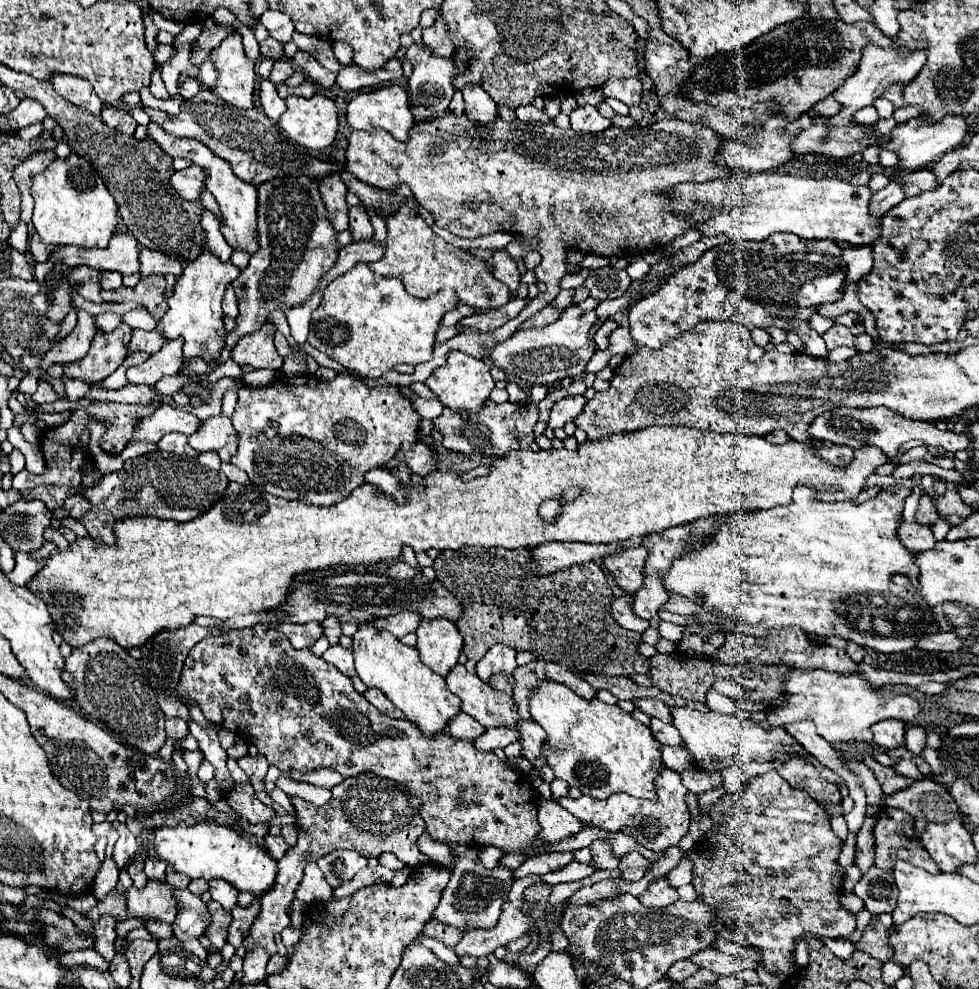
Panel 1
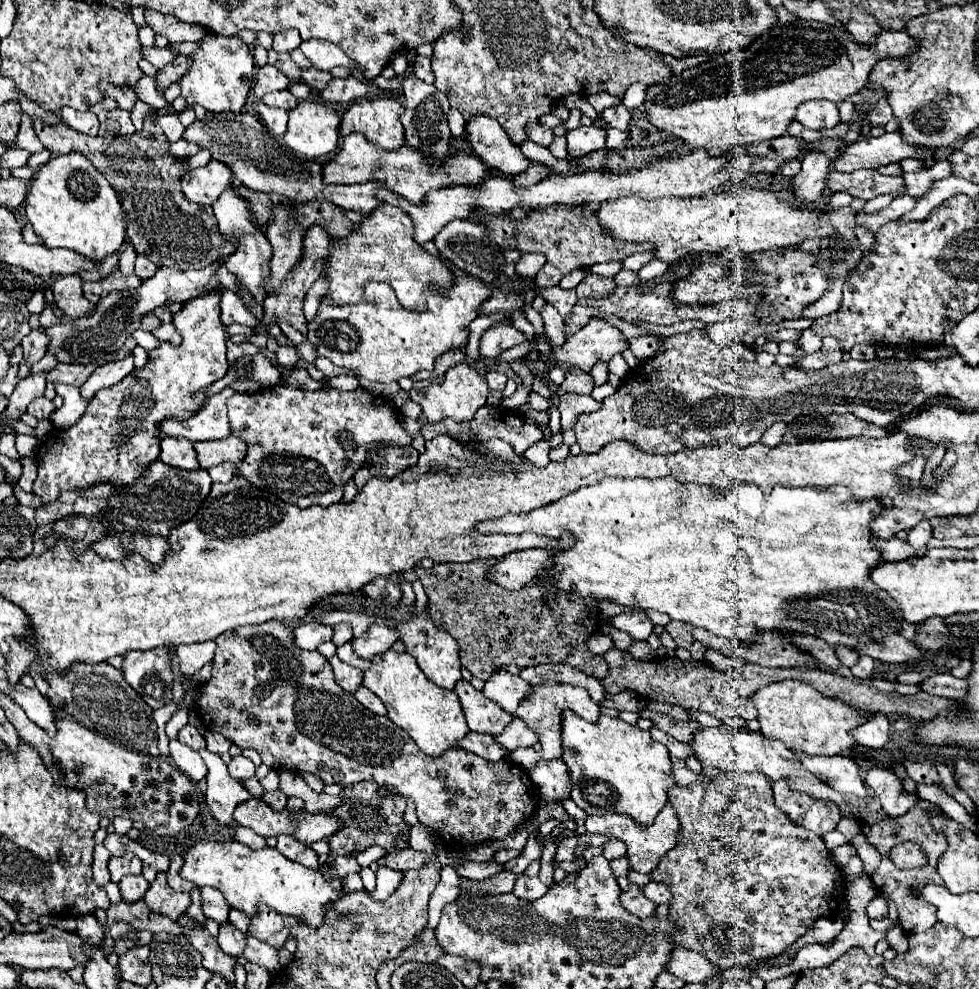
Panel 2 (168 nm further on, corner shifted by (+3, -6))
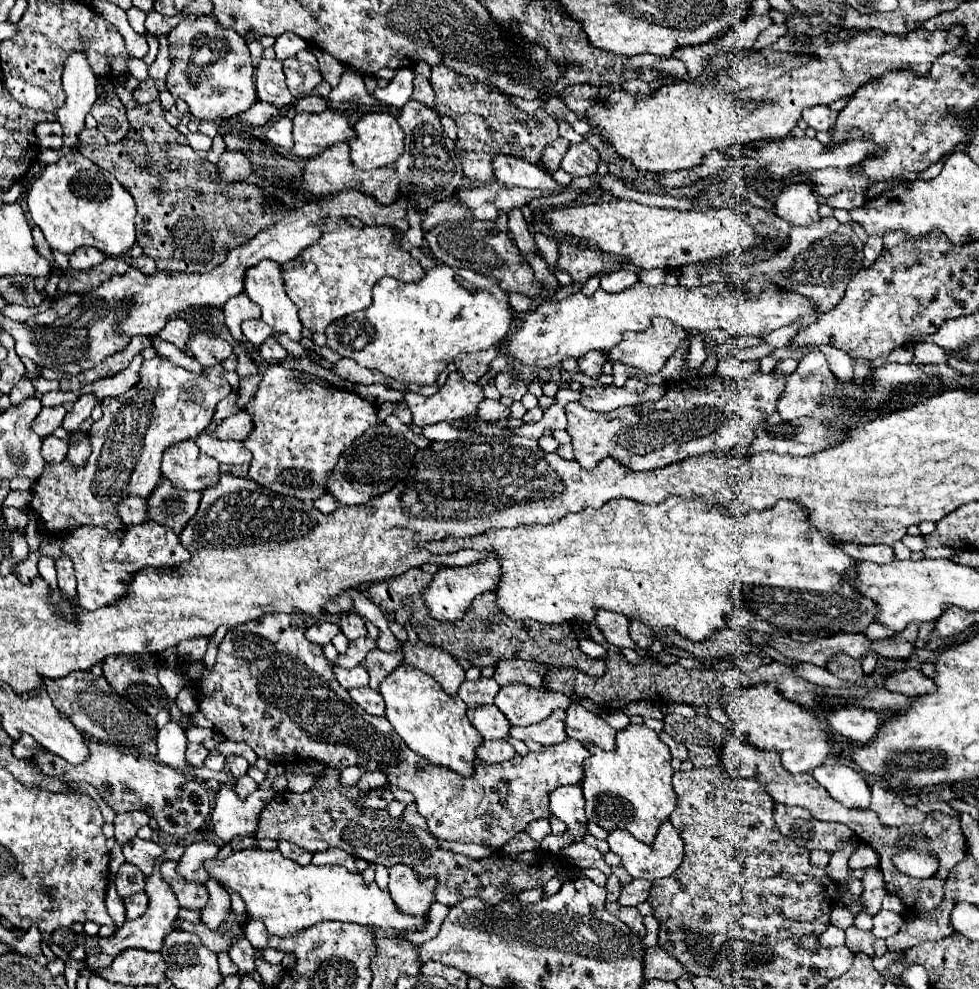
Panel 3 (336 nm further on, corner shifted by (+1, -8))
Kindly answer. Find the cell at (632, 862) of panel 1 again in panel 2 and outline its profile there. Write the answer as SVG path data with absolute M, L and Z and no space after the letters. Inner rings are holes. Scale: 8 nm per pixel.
M628 857L612 859L612 861L610 861L610 867L612 867L612 873L614 873L620 889L626 891L628 885L630 885L630 881L628 881L628 873L630 873L630 861L628 861Z

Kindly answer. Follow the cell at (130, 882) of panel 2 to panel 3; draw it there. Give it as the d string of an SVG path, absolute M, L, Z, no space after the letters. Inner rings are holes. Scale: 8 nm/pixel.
M132 895L130 899L124 899L124 907L126 907L126 919L138 919L146 913L148 907L148 895Z

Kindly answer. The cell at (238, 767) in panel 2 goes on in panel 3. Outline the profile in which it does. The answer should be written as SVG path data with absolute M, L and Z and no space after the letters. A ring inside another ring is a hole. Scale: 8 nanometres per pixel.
M230 755L230 757L226 757L226 765L228 765L230 771L234 773L234 777L242 777L242 775L246 775L246 771L248 771L248 761L246 761L244 757Z

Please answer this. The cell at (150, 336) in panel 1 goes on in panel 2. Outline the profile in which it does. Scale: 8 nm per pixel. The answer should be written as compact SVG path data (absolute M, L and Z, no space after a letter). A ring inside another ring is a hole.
M132 353L120 361L110 361L102 367L98 367L90 377L88 381L82 385L82 395L86 399L92 399L96 391L104 389L104 387L112 387L116 383L120 383L126 375L130 375L134 371L134 361L132 361Z

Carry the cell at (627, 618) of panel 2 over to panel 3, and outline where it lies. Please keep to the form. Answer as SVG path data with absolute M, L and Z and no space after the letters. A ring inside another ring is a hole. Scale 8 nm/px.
M598 609L596 617L594 617L594 625L602 631L604 639L610 645L616 645L620 649L628 647L628 649L636 649L634 641L628 635L628 625L630 621L624 615L618 615L614 611L606 611L606 609Z

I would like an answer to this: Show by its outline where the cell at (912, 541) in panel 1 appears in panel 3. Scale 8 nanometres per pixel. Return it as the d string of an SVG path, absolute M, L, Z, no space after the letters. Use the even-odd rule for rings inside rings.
M840 541L838 547L856 561L872 561L872 563L892 563L894 561L894 551L888 545L860 545L860 543Z

